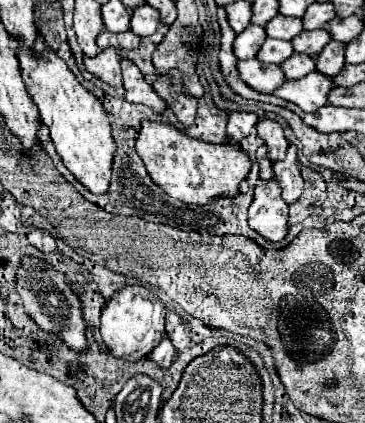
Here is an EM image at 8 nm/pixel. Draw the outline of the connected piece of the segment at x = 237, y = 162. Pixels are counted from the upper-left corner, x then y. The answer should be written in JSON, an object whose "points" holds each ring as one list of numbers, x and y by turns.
{"points":[[151,120,141,122,135,150,145,162,153,182,159,184,169,196,187,204,209,204,219,196,235,196,239,182,251,170,251,158,241,146,209,144,181,132,179,128]]}

